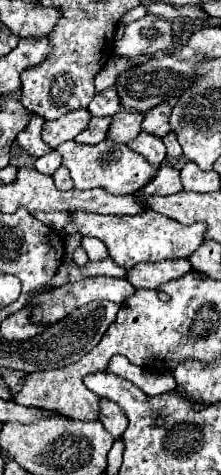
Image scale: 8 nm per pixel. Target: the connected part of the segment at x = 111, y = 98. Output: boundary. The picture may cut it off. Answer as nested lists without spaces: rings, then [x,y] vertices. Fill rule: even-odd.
[[[108,88],[104,92],[98,92],[92,102],[88,104],[88,110],[92,116],[114,116],[116,112],[122,110],[120,98],[118,98],[118,90],[116,88]]]

